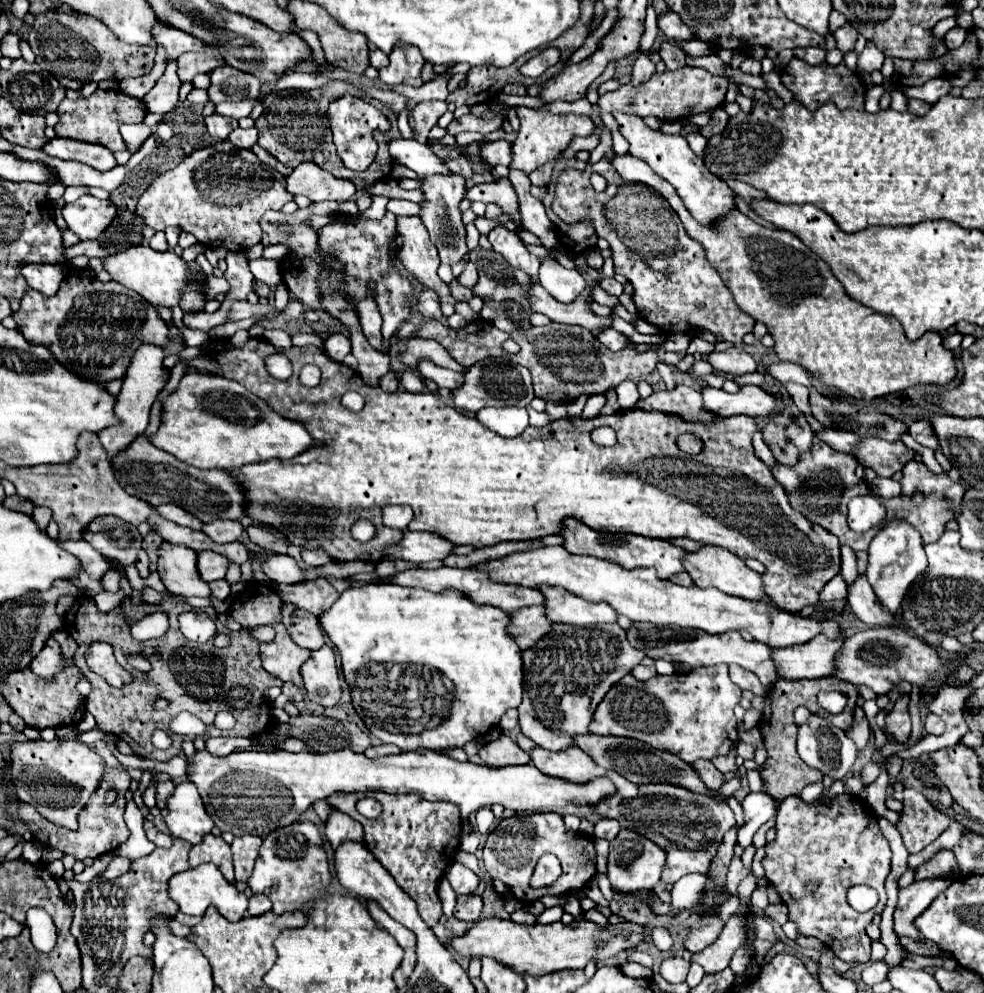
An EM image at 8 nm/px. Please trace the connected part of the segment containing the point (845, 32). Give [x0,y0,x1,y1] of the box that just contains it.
[836,23,858,53]

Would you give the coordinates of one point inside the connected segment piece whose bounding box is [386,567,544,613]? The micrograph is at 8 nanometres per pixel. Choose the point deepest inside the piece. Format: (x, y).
(476, 585)

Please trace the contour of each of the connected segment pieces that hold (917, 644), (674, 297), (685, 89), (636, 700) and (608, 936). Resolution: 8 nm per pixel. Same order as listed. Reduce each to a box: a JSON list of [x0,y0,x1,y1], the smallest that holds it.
[[832,627,948,695],[552,157,754,345],[592,67,728,121],[588,665,742,763],[450,917,644,977]]

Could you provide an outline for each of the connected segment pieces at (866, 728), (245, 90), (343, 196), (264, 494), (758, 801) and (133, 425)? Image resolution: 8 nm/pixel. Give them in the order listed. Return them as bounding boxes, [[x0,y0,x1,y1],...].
[[846,719,870,751],[208,65,262,101],[286,163,356,201],[212,337,840,613],[738,793,776,847],[98,345,170,457]]

